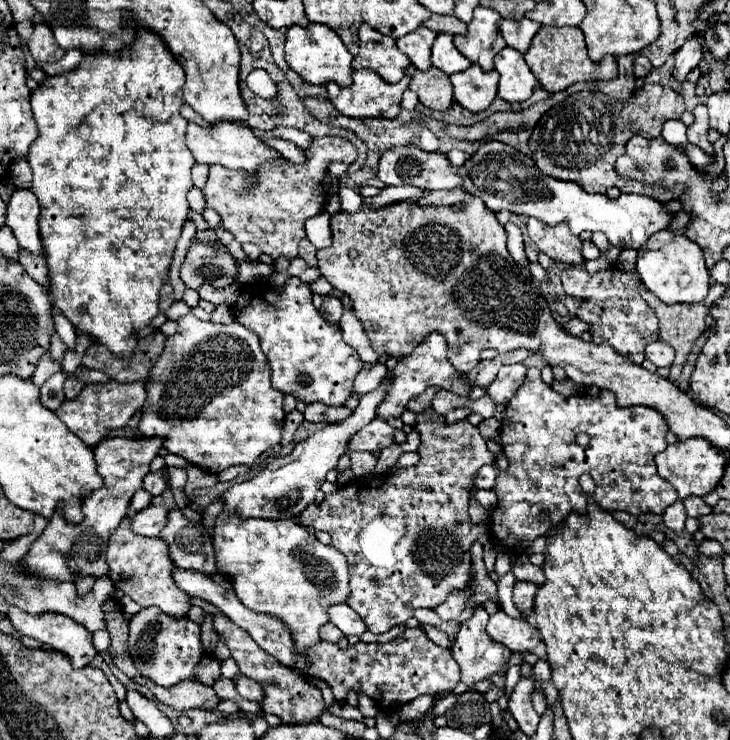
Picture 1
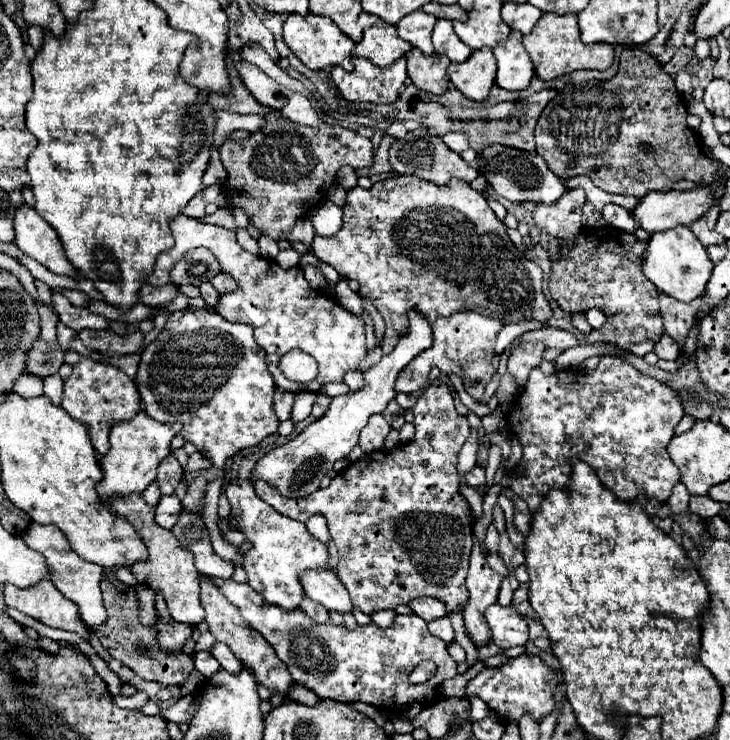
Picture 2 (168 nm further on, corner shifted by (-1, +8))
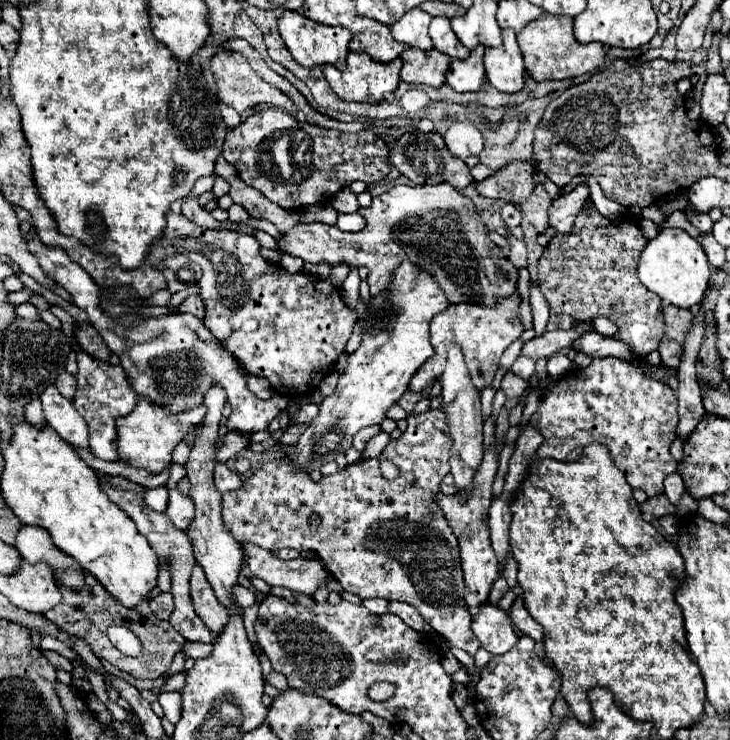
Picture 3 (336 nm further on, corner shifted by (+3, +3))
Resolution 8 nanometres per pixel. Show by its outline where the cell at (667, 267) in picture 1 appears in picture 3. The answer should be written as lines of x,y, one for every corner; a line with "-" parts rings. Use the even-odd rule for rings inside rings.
661,229
659,235
647,243
639,259
639,281
665,303
681,309
695,307
703,301
709,287
709,277
711,269
701,243
683,229

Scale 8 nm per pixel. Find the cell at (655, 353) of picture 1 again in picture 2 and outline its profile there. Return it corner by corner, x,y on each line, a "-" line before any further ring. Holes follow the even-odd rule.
663,334
659,338
659,342
655,344
655,354
663,360
677,360
679,354
681,354
681,348
669,334

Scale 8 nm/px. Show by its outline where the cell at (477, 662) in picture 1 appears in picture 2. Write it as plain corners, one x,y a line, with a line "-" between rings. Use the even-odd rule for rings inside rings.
473,540
471,550
471,562
469,562
469,574
467,574
467,590
469,590
469,602
463,612
465,630
471,636
471,642
475,646
483,646
489,642
489,626
485,624
483,612
497,602
499,584
503,576
495,570
491,570
487,562
487,552
483,552
481,542

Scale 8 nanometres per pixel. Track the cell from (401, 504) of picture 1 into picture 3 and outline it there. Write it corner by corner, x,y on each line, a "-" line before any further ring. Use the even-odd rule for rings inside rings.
441,405
425,413
409,413
407,431
399,441
389,441
389,445
375,459
361,459
335,475
323,477
315,483
307,473
293,469
289,461
275,459
265,463
255,471
239,491
223,495
223,525
239,543
255,543
263,549
297,549
315,551
323,561
325,569
341,583
343,591
357,595
361,601
383,597
387,601
405,601
415,605
425,621
443,637
447,637
455,647
475,655
481,643
473,637
471,615
463,601
463,569
459,557
457,537
449,529
445,515
441,513
435,497
441,491
441,479
451,471
451,437
445,411
-
387,459
399,469
399,477
389,481
381,475
379,463
-
319,513
323,523
319,527
309,527
309,515

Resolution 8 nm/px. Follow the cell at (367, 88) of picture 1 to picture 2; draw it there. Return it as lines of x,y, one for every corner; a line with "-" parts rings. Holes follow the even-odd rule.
353,58
353,72
345,72
341,66
331,68
331,78
343,98
347,102
375,102
375,104
391,104
399,98
399,90
403,88
403,82
407,78
405,58
399,58
389,68
379,68
367,58

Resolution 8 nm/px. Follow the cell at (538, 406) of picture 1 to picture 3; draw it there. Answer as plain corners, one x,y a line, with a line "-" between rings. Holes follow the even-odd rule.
617,357
593,359
587,369
573,369
563,375
557,385
545,393
539,401
537,413
531,417
529,425
543,435
543,445
536,456
540,459
553,458
559,461
577,461
583,449
591,443
607,445
613,462
627,477
627,483
635,489
643,489
647,497
663,493
663,481
669,473
677,471
677,461
669,453
669,445
677,431
677,397
665,381
653,381
631,367
627,361

